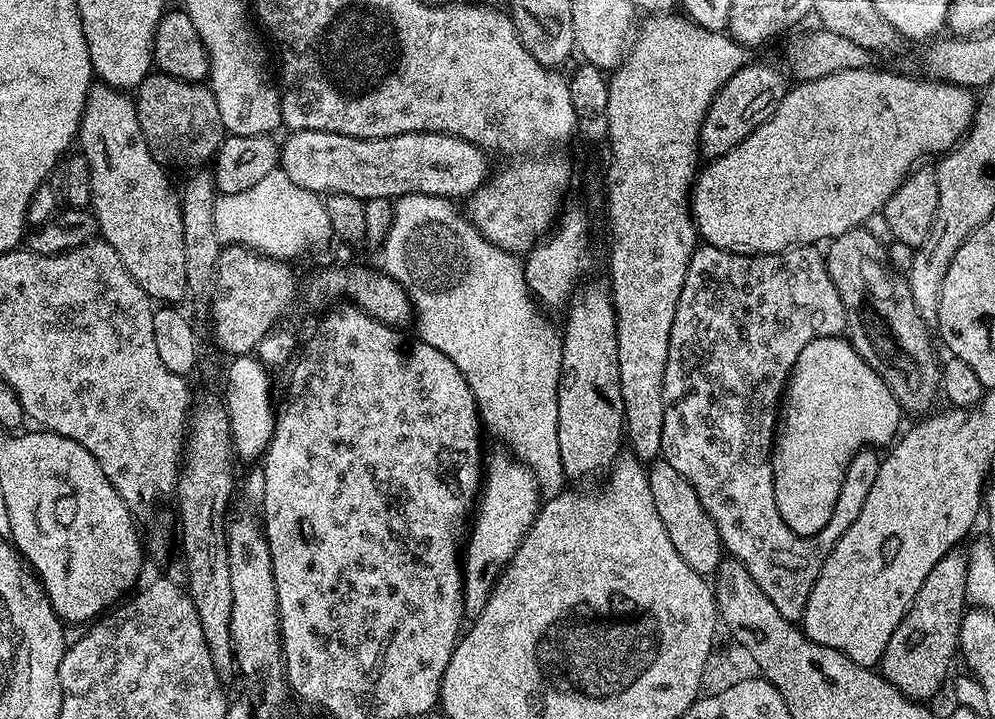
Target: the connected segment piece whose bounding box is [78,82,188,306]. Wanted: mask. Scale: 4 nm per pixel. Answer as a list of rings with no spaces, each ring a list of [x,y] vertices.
[[[93,83],[88,90],[84,113],[80,119],[78,148],[88,160],[89,173],[92,175],[90,211],[96,218],[99,235],[107,244],[114,246],[118,258],[122,258],[122,266],[126,266],[130,278],[134,278],[134,282],[142,286],[147,296],[164,306],[179,305],[179,300],[188,296],[180,197],[177,189],[172,189],[172,184],[168,181],[169,173],[164,165],[153,158],[150,146],[146,146],[133,97],[111,88],[109,84]]]

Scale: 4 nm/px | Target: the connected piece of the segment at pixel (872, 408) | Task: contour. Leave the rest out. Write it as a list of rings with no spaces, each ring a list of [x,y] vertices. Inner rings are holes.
[[[843,335],[823,336],[814,342],[810,342],[806,346],[806,350],[802,350],[802,354],[798,354],[798,358],[792,362],[792,373],[788,375],[788,383],[784,385],[782,403],[778,408],[778,419],[776,420],[774,443],[772,445],[772,489],[778,506],[778,514],[782,514],[782,522],[786,522],[788,531],[793,532],[795,536],[808,537],[818,534],[826,526],[826,522],[830,522],[830,514],[834,514],[838,494],[842,490],[846,466],[850,462],[850,458],[854,458],[856,452],[861,452],[863,448],[869,446],[880,446],[876,444],[891,445],[901,431],[900,416],[902,417],[902,409],[899,402],[894,398],[890,386],[886,386],[884,379],[874,370],[870,370],[870,366],[866,366],[866,362],[858,354],[855,343],[851,339],[848,339],[849,341],[844,339]]]

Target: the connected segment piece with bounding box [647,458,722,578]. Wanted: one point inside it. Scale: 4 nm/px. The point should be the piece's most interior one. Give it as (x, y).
(694, 534)

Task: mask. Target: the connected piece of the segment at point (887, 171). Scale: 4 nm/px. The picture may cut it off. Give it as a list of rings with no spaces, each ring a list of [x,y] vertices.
[[[875,67],[842,69],[836,73],[826,74],[825,77],[799,81],[795,86],[789,87],[778,110],[774,110],[769,120],[762,122],[762,126],[755,128],[742,143],[734,146],[734,150],[715,157],[704,169],[701,167],[690,189],[690,216],[691,219],[696,219],[696,228],[704,239],[701,241],[705,245],[721,248],[723,252],[743,252],[745,256],[769,256],[772,252],[786,252],[789,248],[816,246],[819,245],[819,240],[832,242],[837,238],[847,237],[851,228],[861,227],[868,222],[864,220],[870,219],[875,212],[877,215],[883,209],[894,190],[898,190],[898,186],[903,184],[917,167],[916,159],[920,155],[936,158],[952,151],[971,128],[978,107],[973,89],[937,82],[931,78],[914,80],[910,76],[899,76],[896,72],[876,71]]]

